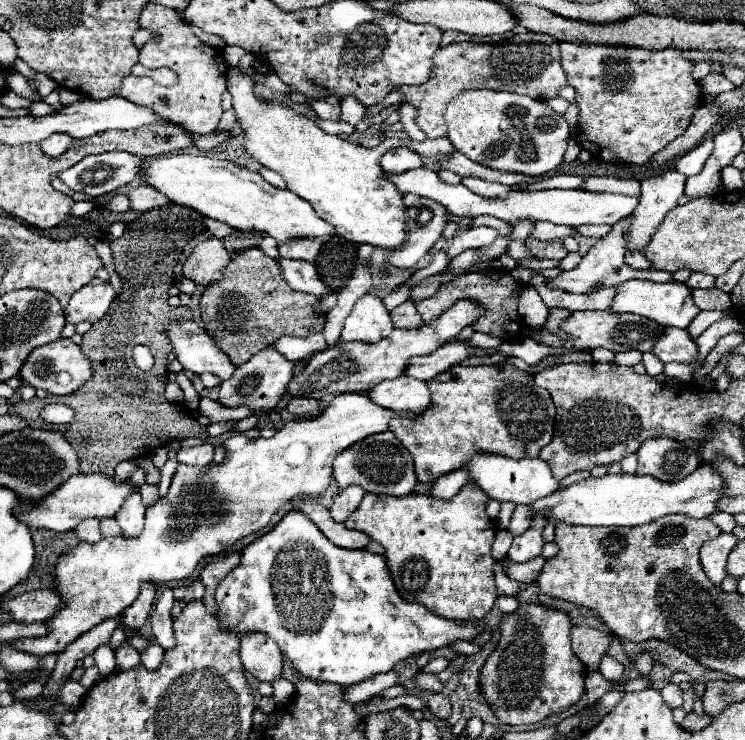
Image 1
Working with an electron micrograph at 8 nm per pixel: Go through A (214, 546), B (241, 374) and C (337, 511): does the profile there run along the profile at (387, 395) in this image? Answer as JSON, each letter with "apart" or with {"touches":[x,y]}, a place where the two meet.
{"A":{"touches":[390,409]},"B":"apart","C":"apart"}

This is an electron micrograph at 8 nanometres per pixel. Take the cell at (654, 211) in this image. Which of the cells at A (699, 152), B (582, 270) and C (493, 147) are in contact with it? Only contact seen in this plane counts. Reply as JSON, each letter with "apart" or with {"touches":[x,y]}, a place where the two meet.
{"A":{"touches":[679,172]},"B":{"touches":[622,237]},"C":"apart"}

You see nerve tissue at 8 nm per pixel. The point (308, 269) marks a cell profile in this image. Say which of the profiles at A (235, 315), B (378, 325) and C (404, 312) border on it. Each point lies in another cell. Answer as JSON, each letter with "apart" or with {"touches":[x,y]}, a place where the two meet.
{"A":{"touches":[291,287]},"B":"apart","C":"apart"}

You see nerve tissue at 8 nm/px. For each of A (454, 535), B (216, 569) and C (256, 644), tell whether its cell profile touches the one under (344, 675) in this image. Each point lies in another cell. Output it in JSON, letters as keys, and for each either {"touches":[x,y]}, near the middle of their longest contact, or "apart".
{"A":{"touches":[421,603]},"B":{"touches":[220,582]},"C":{"touches":[270,637]}}

